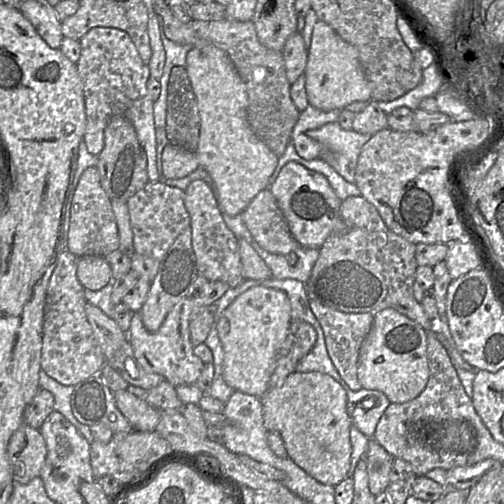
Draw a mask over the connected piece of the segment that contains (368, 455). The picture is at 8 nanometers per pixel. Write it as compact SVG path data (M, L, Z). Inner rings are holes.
M370 439L361 459L366 461L370 492L374 496L383 493L389 484L389 474L395 458L379 443Z

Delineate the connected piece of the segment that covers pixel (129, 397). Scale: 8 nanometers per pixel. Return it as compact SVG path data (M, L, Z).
M126 390L114 392L117 408L130 422L133 428L142 432L153 432L160 421L160 411L150 406L143 398Z

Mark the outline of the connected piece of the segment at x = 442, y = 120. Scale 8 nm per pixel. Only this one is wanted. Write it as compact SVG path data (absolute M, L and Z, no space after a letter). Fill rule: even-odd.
M399 107L388 115L387 127L407 132L429 132L451 121L448 114L440 111Z

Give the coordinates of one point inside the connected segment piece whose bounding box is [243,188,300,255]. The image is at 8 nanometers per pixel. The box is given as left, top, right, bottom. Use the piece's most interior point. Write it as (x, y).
(263, 218)

